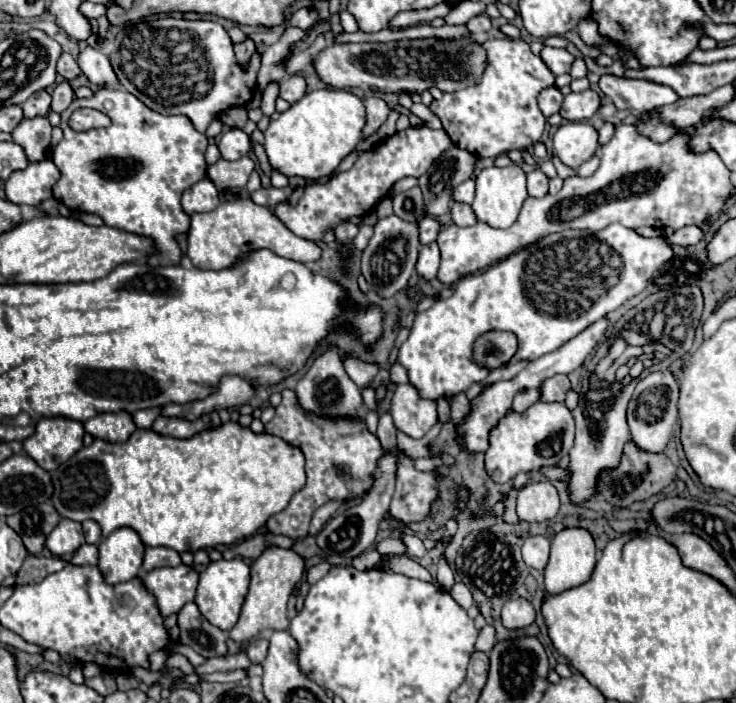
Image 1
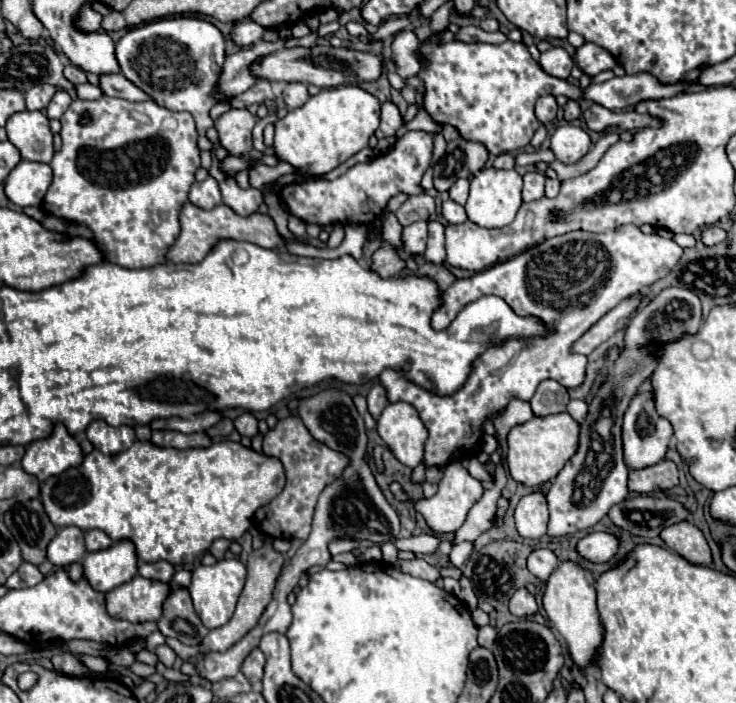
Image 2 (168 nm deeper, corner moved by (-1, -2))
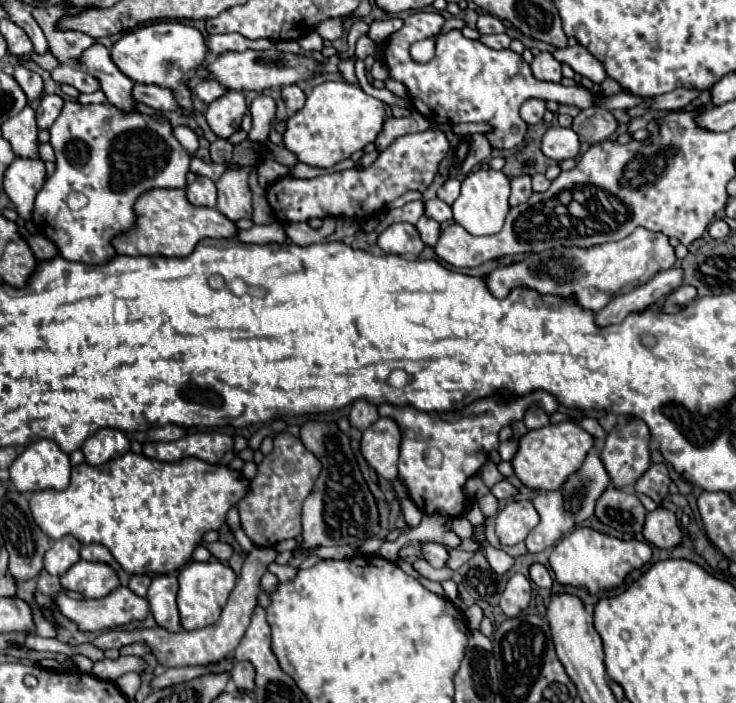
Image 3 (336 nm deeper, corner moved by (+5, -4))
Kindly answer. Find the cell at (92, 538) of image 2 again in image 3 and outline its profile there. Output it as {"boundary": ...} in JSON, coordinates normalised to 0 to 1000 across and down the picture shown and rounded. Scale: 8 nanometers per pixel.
{"boundary":[[[114,774],[109,782],[109,791],[114,797],[125,797],[125,799],[144,799],[144,802],[155,802],[155,791],[149,788],[149,782],[139,774]]]}

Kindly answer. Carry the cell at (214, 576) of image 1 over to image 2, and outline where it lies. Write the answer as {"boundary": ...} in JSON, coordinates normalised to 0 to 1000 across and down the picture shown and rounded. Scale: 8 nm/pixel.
{"boundary":[[[321,794],[299,797],[291,805],[274,805],[272,802],[261,811],[258,848],[261,848],[261,856],[264,856],[264,868],[266,868],[266,873],[272,876],[274,888],[280,893],[288,896],[288,893],[304,890],[315,879],[323,848],[332,836],[332,822],[334,822],[334,805]]]}

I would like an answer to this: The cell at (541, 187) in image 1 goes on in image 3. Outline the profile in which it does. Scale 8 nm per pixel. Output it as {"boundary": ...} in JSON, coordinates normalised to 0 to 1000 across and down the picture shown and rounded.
{"boundary":[[[707,248],[696,253],[696,276],[693,276],[693,293],[709,290],[723,279],[723,253],[717,248]]]}

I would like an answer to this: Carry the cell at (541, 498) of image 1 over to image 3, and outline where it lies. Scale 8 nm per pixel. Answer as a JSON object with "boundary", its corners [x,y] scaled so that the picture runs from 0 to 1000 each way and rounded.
{"boundary":[[[696,711],[674,737],[674,760],[682,774],[696,777],[712,771],[731,743],[734,734],[720,711]]]}

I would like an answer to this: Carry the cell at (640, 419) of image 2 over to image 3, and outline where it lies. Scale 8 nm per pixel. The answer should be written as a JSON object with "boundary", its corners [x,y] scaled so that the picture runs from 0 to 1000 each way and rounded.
{"boundary":[[[853,595],[826,615],[818,657],[834,691],[861,688],[883,666],[883,612],[872,597]]]}

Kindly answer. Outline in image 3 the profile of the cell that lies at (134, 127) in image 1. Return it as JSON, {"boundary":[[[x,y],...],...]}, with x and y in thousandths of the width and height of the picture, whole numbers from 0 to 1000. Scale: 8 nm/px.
{"boundary":[[[103,142],[90,145],[68,182],[76,242],[49,279],[43,316],[52,330],[68,339],[90,370],[111,376],[152,370],[158,364],[152,336],[179,324],[179,290],[185,290],[190,273],[201,273],[201,267],[253,267],[258,222],[234,188],[236,182],[226,165],[163,159],[147,145],[117,151]]]}

